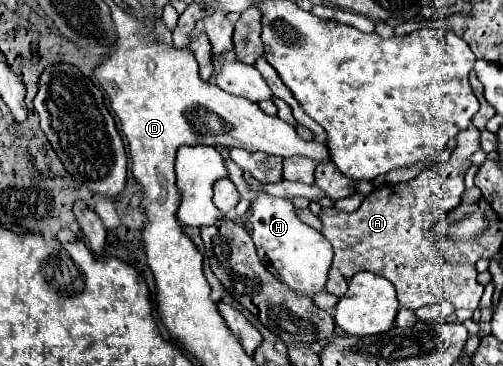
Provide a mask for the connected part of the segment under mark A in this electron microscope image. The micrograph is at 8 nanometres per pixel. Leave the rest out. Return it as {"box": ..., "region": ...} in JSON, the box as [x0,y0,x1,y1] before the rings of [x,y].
{"box":[321,124,485,310],"region":[[[469,124],[457,134],[457,146],[451,158],[443,164],[423,170],[417,178],[401,184],[389,184],[375,188],[355,212],[341,212],[335,208],[323,210],[321,234],[331,242],[335,256],[329,270],[327,292],[343,296],[347,292],[349,280],[361,272],[369,270],[387,278],[395,290],[397,300],[403,308],[417,310],[427,304],[451,302],[455,308],[475,310],[483,296],[485,286],[477,282],[475,264],[449,264],[439,248],[439,234],[433,226],[461,204],[461,194],[465,190],[461,172],[467,168],[469,156],[479,150],[479,130]]]}

